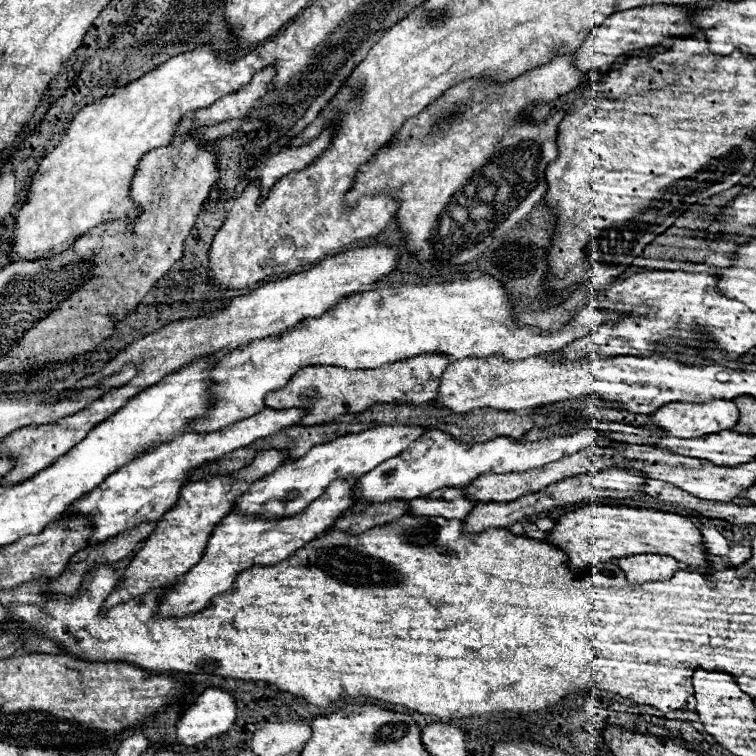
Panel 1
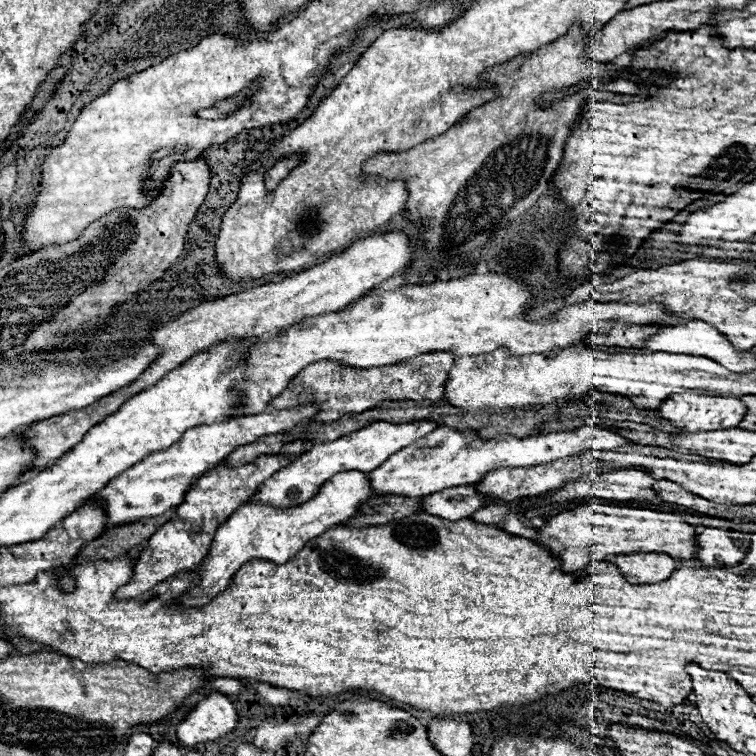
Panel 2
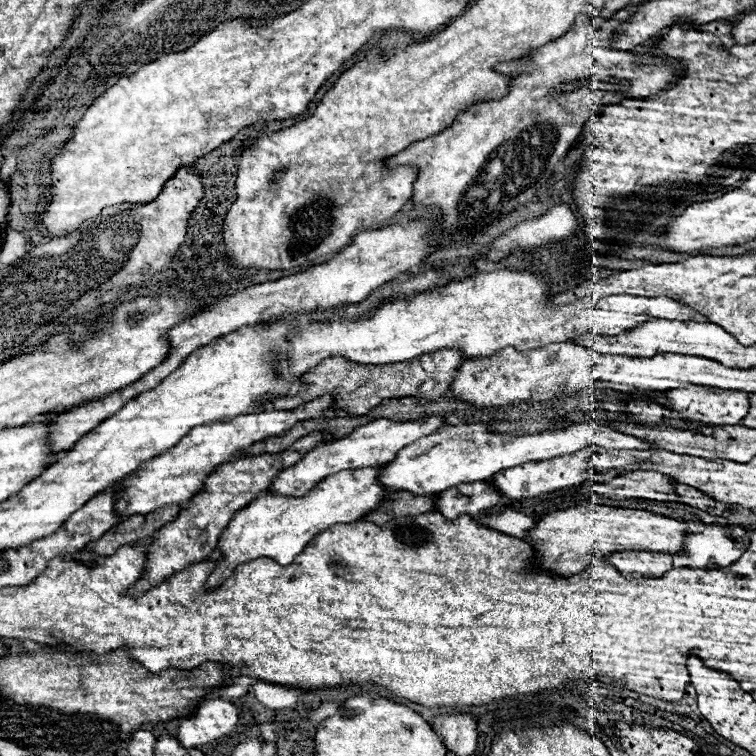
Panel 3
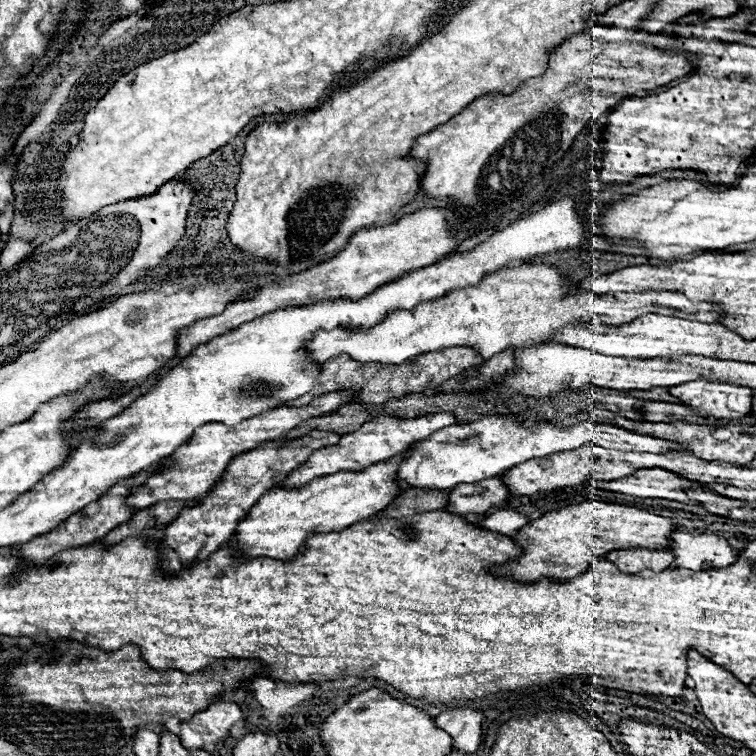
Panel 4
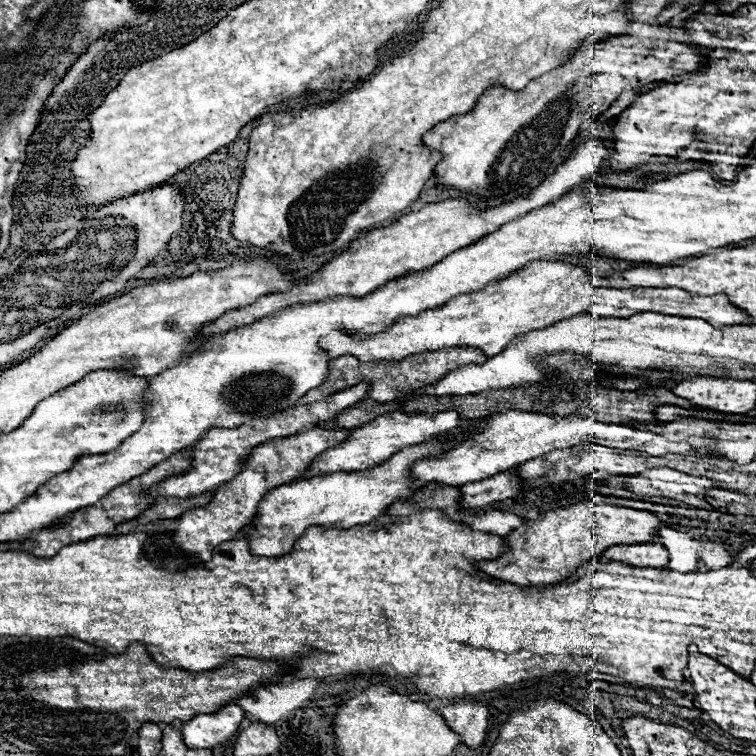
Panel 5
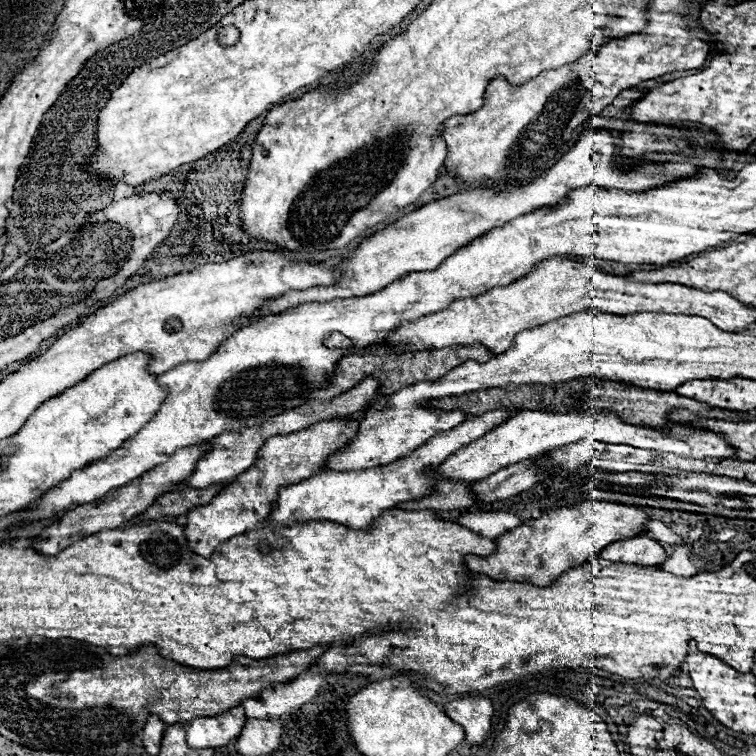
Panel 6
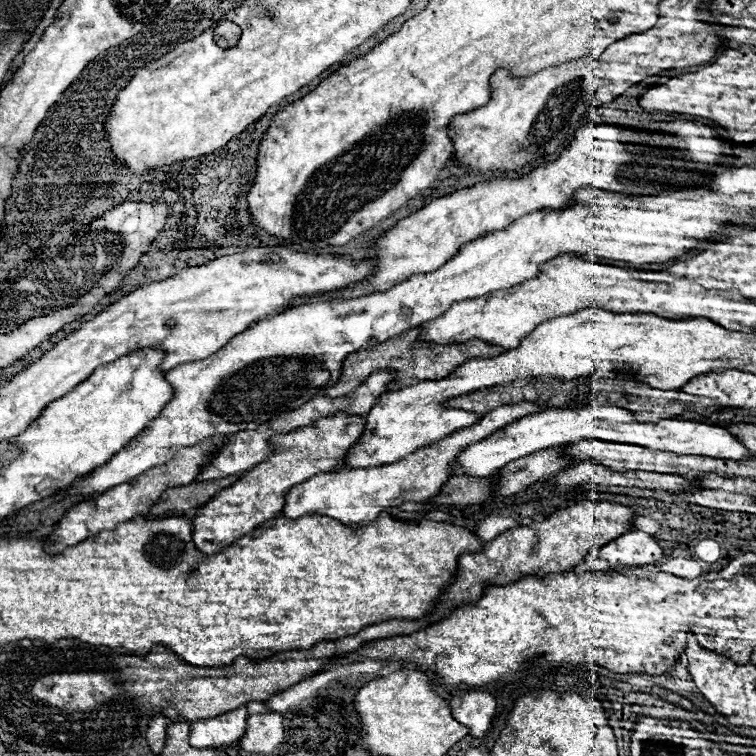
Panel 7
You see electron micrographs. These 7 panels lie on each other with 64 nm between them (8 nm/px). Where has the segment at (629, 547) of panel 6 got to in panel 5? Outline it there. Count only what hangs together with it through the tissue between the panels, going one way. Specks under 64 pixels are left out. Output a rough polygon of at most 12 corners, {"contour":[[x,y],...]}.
{"contour":[[620,544],[602,556],[632,568],[666,568],[662,544]]}

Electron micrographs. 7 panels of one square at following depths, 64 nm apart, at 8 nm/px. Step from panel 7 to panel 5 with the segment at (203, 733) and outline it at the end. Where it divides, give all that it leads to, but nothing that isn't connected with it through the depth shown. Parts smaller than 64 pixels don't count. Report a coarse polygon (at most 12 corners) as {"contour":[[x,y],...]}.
{"contour":[[236,704],[194,716],[182,726],[196,750],[234,736],[244,712]]}

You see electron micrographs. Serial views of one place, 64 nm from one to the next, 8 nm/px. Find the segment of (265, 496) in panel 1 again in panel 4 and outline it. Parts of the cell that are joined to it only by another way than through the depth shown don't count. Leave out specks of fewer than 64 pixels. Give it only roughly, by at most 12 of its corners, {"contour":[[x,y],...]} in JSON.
{"contour":[[452,414],[378,416],[290,472],[278,488],[364,470],[454,424]]}

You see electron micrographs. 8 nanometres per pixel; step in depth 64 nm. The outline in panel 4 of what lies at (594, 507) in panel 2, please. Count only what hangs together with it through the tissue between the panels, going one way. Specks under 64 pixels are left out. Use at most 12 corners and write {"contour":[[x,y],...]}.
{"contour":[[584,502],[520,528],[494,572],[574,578],[610,548],[668,548],[676,522]]}

